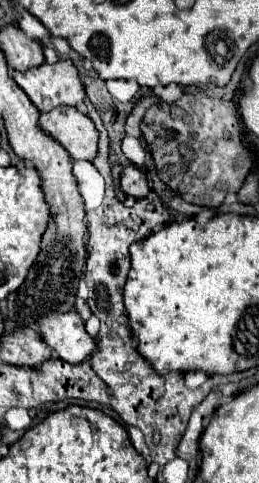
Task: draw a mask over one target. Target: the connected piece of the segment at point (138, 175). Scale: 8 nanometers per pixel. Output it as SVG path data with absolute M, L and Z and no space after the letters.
M126 166L120 174L120 188L126 196L132 196L132 198L146 198L150 188L148 188L148 182L146 182L146 174L138 168L138 166Z

